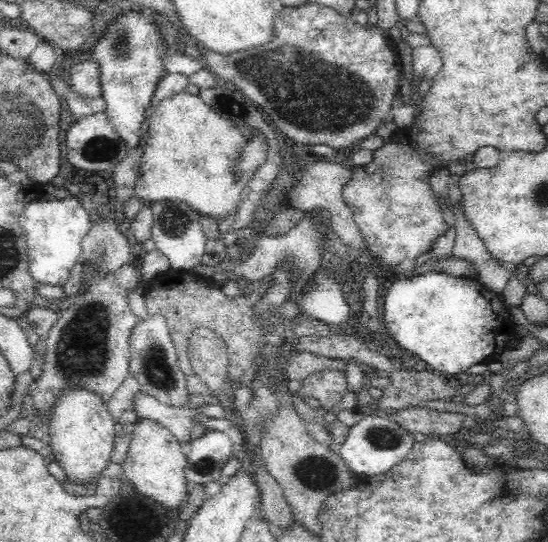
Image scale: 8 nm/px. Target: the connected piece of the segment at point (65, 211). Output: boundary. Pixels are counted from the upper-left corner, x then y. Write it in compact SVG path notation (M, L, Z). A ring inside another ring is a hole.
M75 196L50 198L30 202L22 212L19 224L27 240L31 278L42 284L63 287L68 283L72 268L82 260L82 240L93 226L88 212Z

